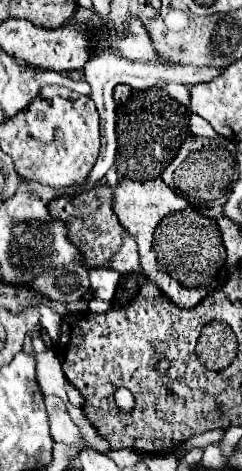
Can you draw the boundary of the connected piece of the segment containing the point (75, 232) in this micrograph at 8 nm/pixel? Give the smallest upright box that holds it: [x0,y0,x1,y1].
[48,184,124,268]

